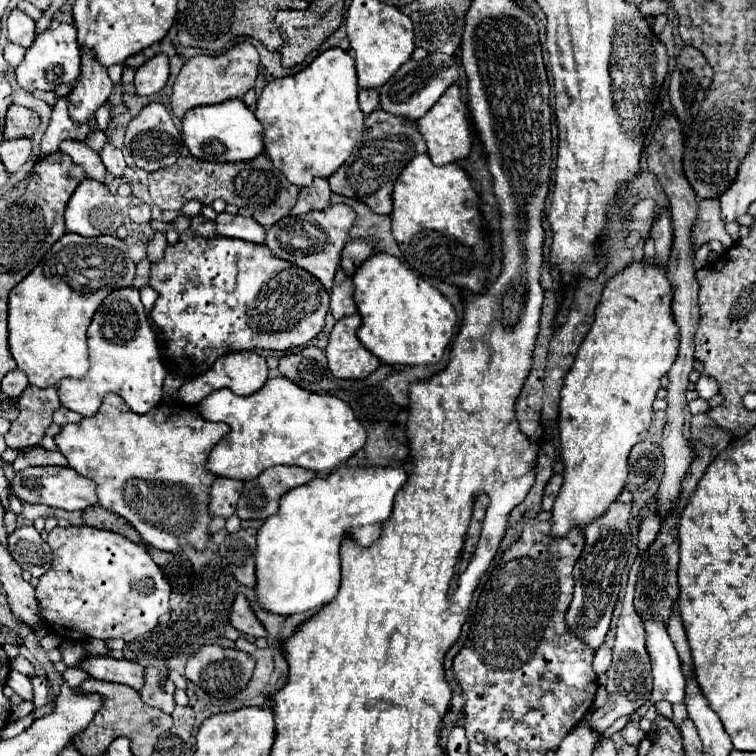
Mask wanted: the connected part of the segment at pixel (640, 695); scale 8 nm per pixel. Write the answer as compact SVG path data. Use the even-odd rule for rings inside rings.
M638 555L631 567L628 583L626 587L626 595L624 595L624 603L622 603L622 613L620 613L620 621L618 621L618 633L616 633L616 643L614 643L614 657L612 663L606 671L608 681L606 681L606 691L608 691L608 699L600 709L594 709L590 713L590 725L602 735L618 717L624 715L634 715L642 705L646 705L650 701L652 695L652 671L650 671L650 657L646 653L646 645L644 645L644 627L642 627L642 619L636 615L634 611L634 591L638 578L638 571L642 563L643 555Z

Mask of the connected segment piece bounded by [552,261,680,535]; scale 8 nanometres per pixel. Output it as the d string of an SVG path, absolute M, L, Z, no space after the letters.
M634 261L630 263L628 267L624 267L620 273L616 273L604 287L604 293L602 293L602 301L596 309L596 321L590 329L590 333L586 335L584 343L580 345L580 351L576 355L576 361L572 365L572 369L568 371L566 379L564 379L564 387L562 387L562 401L560 401L560 417L558 417L558 431L560 431L560 457L566 465L564 469L564 485L560 489L560 495L554 503L554 509L552 509L552 535L566 535L572 527L586 527L588 521L594 521L596 517L600 517L600 513L604 513L604 509L608 509L608 505L620 495L620 491L624 489L626 485L626 477L628 477L628 453L630 449L640 443L646 433L648 433L648 427L650 427L650 421L652 421L652 415L654 415L654 409L652 409L652 403L656 399L656 391L660 389L660 379L670 371L670 367L674 365L676 361L676 355L678 355L678 343L680 343L680 329L672 317L672 285L666 277L666 267L664 265L652 265L652 263L646 263L646 261Z

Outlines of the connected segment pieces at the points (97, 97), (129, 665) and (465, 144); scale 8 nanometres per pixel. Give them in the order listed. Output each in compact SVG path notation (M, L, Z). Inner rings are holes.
M82 53L82 71L68 97L68 113L76 123L88 123L90 117L102 107L112 91L112 81L106 69L92 57Z
M88 655L78 665L82 671L86 671L92 679L100 681L112 681L112 683L124 683L136 691L140 691L140 685L144 685L144 667L128 661L128 659L114 659L114 657L102 657L102 655Z
M450 85L446 93L436 101L436 105L420 119L416 121L416 129L426 141L428 147L428 157L436 165L446 165L446 163L456 163L470 153L470 127L468 127L468 105L460 97L458 85Z

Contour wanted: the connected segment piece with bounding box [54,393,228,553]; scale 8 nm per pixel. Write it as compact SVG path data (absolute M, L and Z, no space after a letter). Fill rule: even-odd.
M108 393L96 415L82 419L80 423L62 425L62 431L54 437L54 441L72 469L96 483L98 503L104 509L124 517L148 545L176 553L184 543L192 543L198 551L202 551L210 539L208 491L216 477L212 477L204 465L208 453L226 433L228 425L204 421L192 411L192 407L180 407L180 403L160 403L150 413L138 415L124 405L120 395Z

